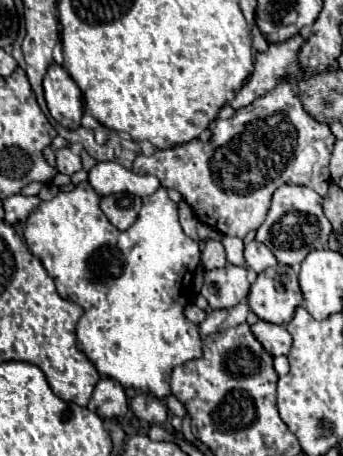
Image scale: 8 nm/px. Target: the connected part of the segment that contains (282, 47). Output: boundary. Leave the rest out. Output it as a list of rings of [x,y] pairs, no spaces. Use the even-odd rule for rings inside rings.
[[[295,36],[283,44],[269,44],[269,50],[265,54],[253,54],[255,70],[245,80],[243,88],[235,94],[231,106],[243,108],[249,106],[255,98],[263,96],[267,90],[271,90],[281,78],[287,74],[299,74],[297,68],[297,50],[303,44],[301,36]]]

